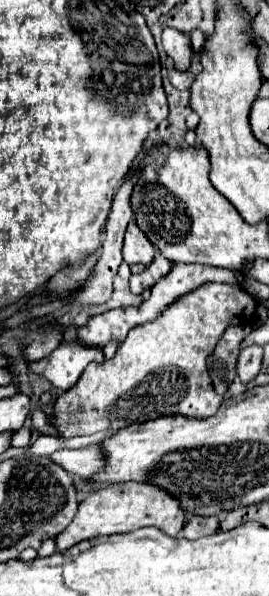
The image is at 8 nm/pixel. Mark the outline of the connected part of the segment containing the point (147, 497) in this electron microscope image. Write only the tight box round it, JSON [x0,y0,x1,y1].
[55,483,185,551]

